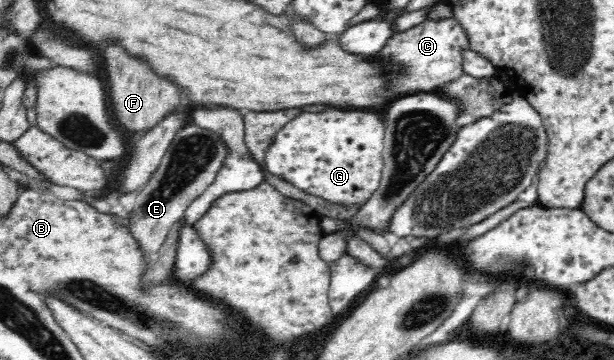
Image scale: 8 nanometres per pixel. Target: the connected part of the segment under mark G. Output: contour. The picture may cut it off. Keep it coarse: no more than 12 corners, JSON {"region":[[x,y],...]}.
{"region":[[371,109],[301,110],[266,169],[328,204],[360,208],[381,182]]}

